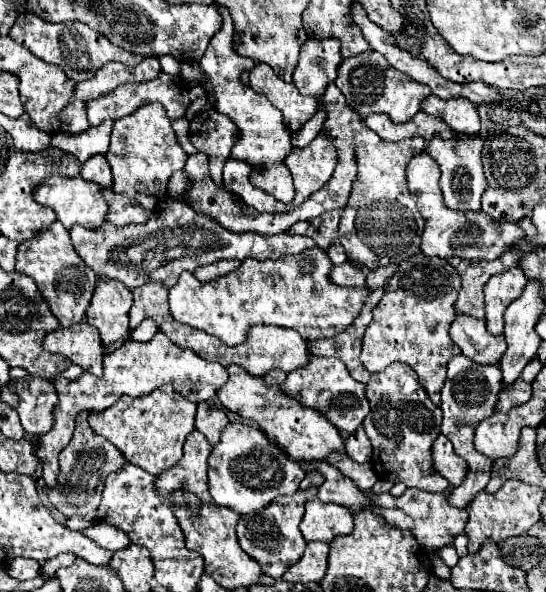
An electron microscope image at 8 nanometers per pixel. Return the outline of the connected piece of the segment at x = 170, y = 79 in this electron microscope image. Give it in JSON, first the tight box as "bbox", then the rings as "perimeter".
{"bbox":[86,72,190,126],"perimeter":[[[160,72],[160,76],[156,80],[146,80],[146,82],[140,82],[140,84],[122,84],[120,88],[116,88],[116,92],[106,92],[104,96],[98,96],[90,102],[86,102],[86,116],[88,116],[88,124],[90,126],[98,126],[102,124],[104,120],[118,120],[126,114],[132,114],[136,108],[144,106],[144,104],[150,104],[150,102],[160,102],[168,116],[174,120],[174,118],[180,118],[186,114],[188,106],[190,106],[190,100],[188,100],[188,82],[182,80],[180,76],[168,76],[166,72]]]}

